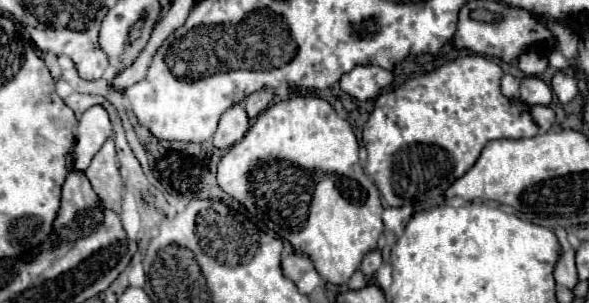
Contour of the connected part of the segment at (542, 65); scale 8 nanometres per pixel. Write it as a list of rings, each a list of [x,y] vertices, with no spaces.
[[[524,53],[520,57],[520,69],[526,73],[526,75],[540,75],[548,69],[548,57],[540,55],[540,53]]]

